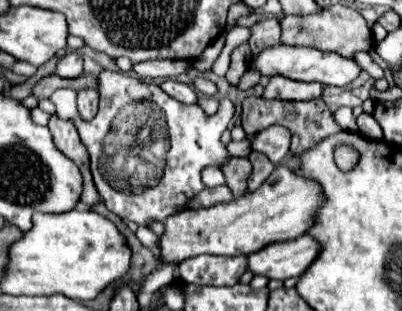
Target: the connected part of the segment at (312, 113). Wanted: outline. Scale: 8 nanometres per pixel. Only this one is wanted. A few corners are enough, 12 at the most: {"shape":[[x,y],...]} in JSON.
{"shape":[[246,97],[244,131],[282,125],[300,155],[340,131],[322,99]]}

